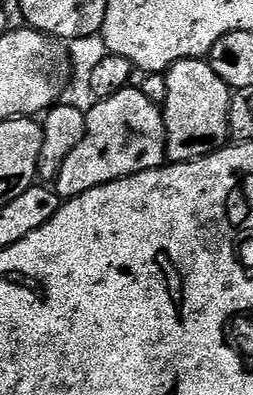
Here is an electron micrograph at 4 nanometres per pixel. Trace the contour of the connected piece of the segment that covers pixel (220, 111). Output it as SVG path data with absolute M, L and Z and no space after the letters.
M194 59L175 63L165 73L167 99L165 114L165 151L173 163L197 161L230 144L229 98L231 90L210 67L208 60Z

